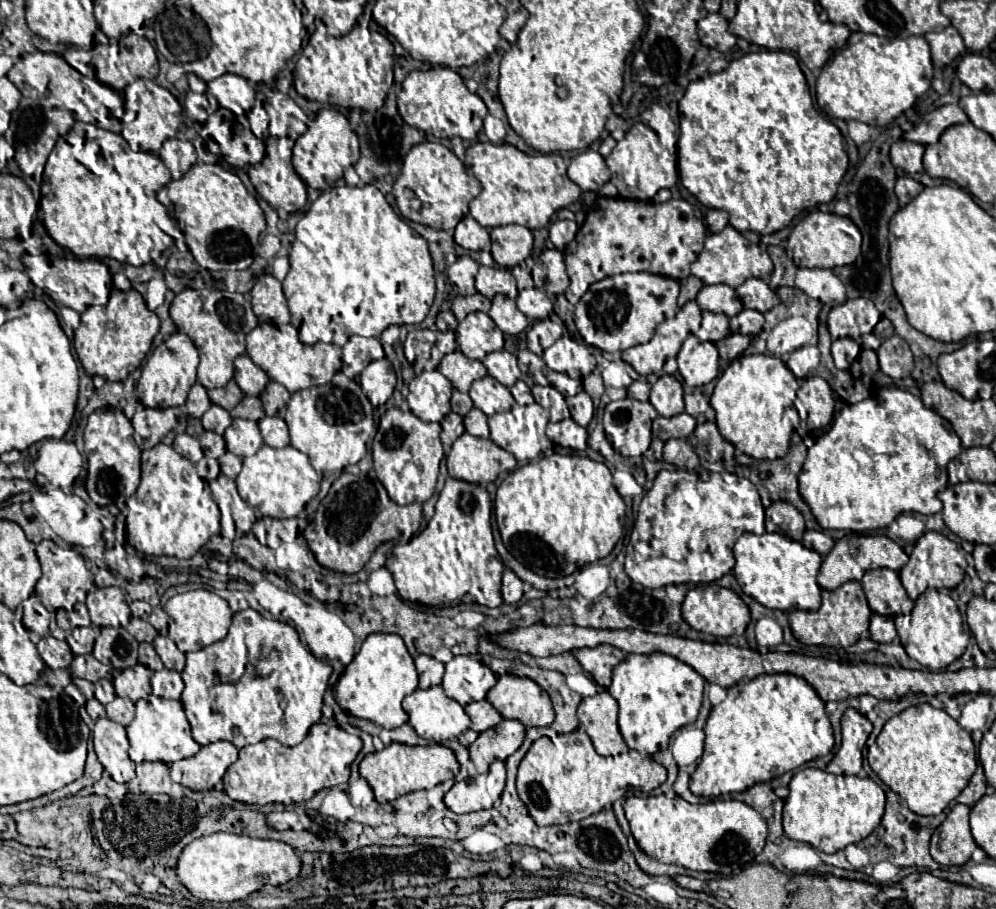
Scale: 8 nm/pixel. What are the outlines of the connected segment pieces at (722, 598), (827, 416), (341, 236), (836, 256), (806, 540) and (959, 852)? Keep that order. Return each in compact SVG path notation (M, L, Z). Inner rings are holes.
M697 585L691 591L687 591L685 601L683 601L683 619L695 629L703 631L715 637L731 637L731 635L743 635L747 625L749 625L749 609L741 601L741 597L725 589L721 585Z
M809 377L797 390L794 406L798 413L807 411L809 429L827 427L834 415L834 396L829 383L821 377Z
M375 185L363 187L333 187L323 191L309 211L295 227L295 241L289 251L291 269L282 282L287 297L291 324L297 325L300 341L313 345L317 341L343 345L351 335L343 331L341 319L333 313L337 305L351 303L351 333L363 337L379 337L389 325L417 325L421 323L435 299L433 261L427 249L427 241L417 235L387 203L383 193Z
M811 211L805 219L801 219L787 239L787 247L797 267L841 267L851 265L861 253L861 233L849 217L841 217L835 213Z
M805 531L803 535L803 541L801 541L805 547L813 549L813 551L819 551L819 555L827 555L833 547L833 539L829 535L825 535L823 531Z
M955 805L947 819L933 831L931 857L939 865L965 865L977 843L969 829L969 807Z

